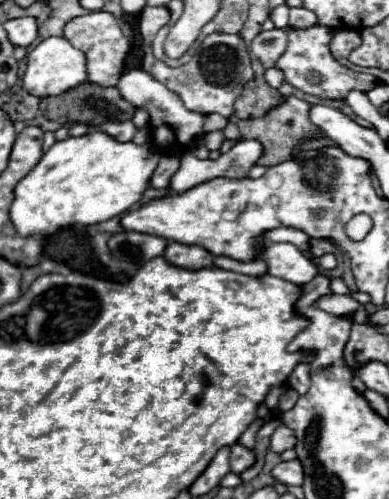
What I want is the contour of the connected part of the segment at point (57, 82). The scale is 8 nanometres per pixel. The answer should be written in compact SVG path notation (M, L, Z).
M49 37L43 39L29 55L27 55L27 71L23 75L23 87L29 95L35 97L49 97L61 95L81 83L87 81L85 73L85 55L75 49L65 37Z

